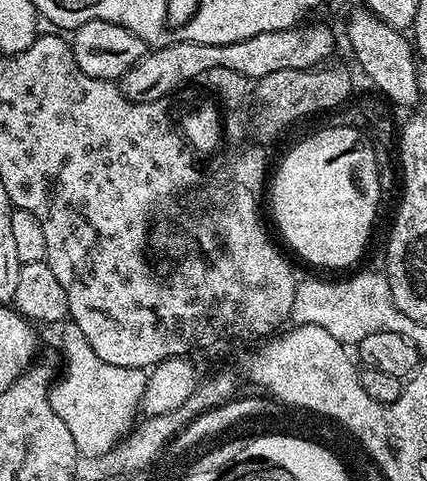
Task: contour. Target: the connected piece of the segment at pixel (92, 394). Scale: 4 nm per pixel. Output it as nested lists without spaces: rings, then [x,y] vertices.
[[[72,321],[66,322],[60,331],[65,372],[59,375],[62,383],[54,382],[49,390],[49,403],[60,420],[71,429],[79,455],[99,458],[120,443],[134,426],[149,376],[140,367],[127,369],[107,365],[107,361],[102,361],[95,349],[87,345],[87,337],[83,337],[79,325]]]

